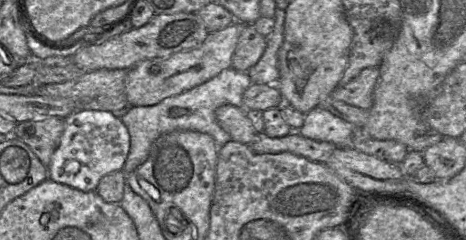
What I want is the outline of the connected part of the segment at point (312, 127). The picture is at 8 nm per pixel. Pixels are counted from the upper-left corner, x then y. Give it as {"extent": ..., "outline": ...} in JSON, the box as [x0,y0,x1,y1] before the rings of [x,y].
{"extent":[298,107,356,147],"outline":[[[316,107],[305,115],[303,126],[298,131],[301,136],[335,144],[337,147],[350,146],[356,127],[333,115],[329,111]]]}

